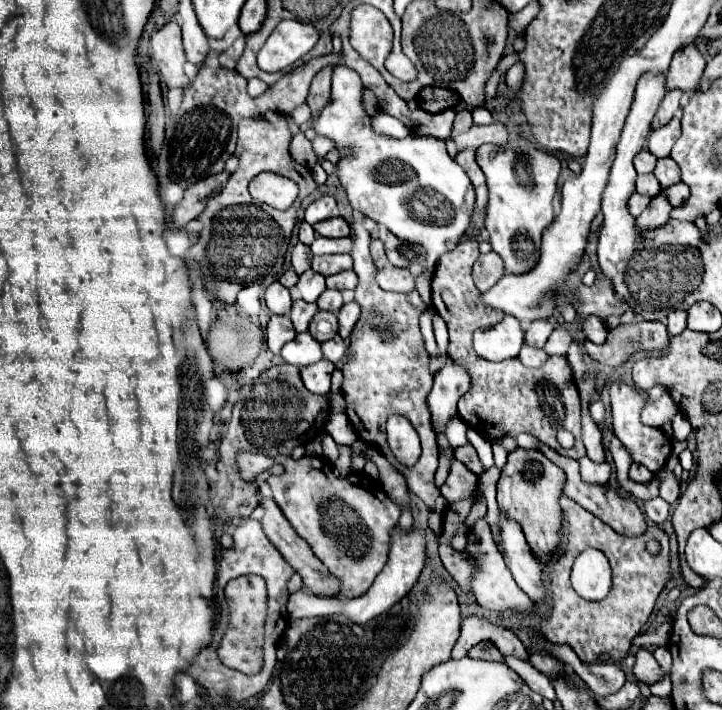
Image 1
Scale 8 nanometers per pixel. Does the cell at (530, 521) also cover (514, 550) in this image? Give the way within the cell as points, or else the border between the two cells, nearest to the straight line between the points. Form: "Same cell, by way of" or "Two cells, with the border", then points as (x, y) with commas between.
Two cells, with the border (500, 514), (521, 526), (522, 534), (525, 536), (531, 553), (540, 563)

